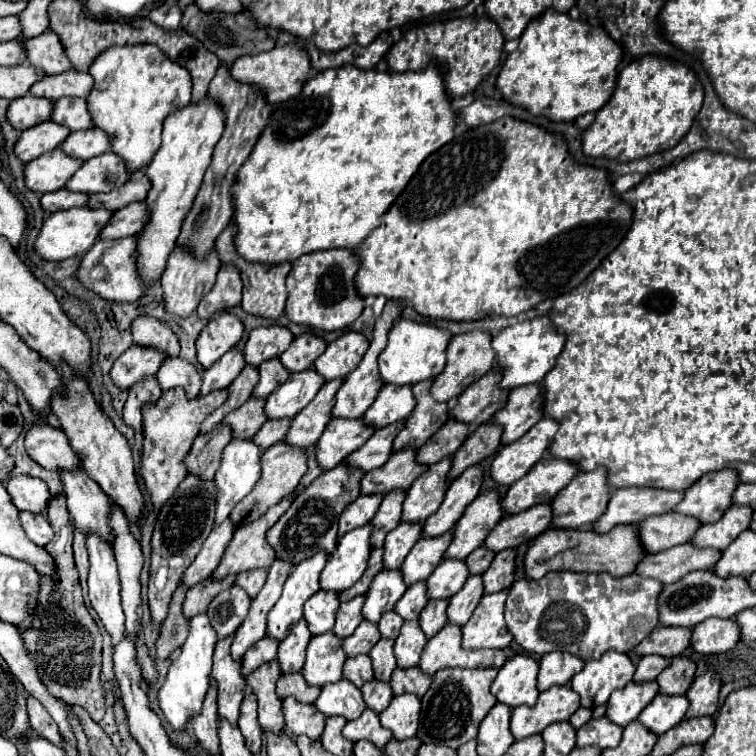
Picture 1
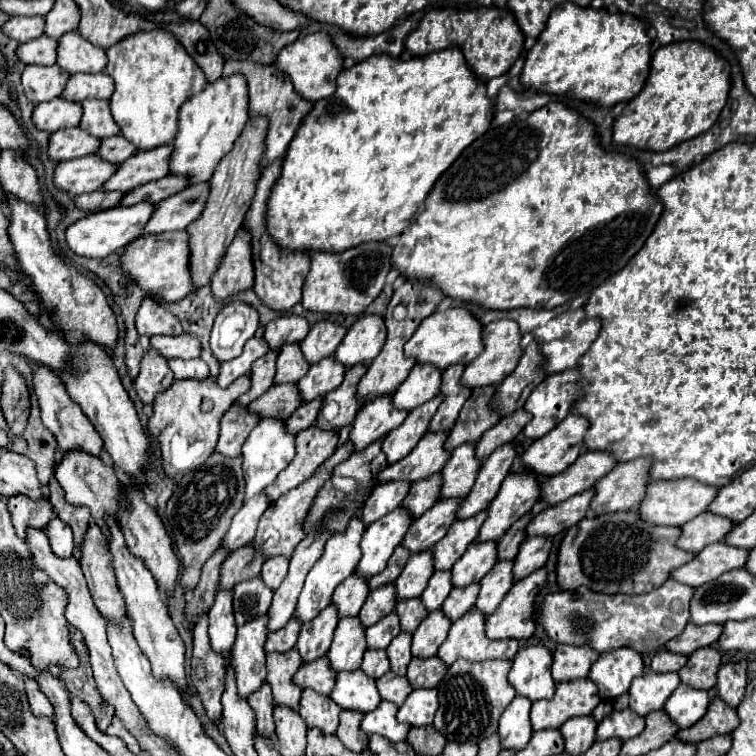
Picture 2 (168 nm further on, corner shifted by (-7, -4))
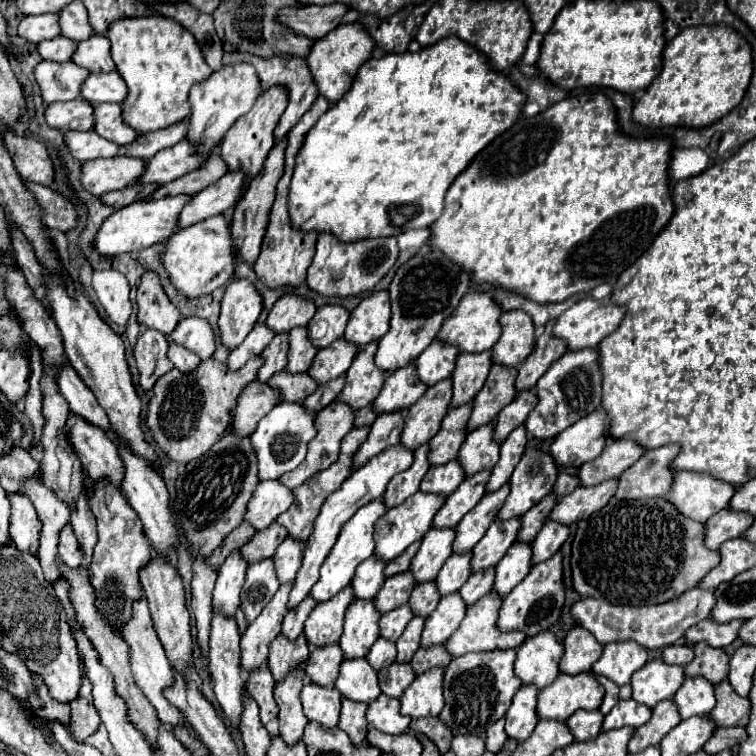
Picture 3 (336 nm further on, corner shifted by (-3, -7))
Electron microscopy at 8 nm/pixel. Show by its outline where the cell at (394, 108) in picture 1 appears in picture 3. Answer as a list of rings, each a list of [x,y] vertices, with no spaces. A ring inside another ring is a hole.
[[[447,37],[417,53],[387,53],[369,59],[351,89],[307,133],[297,155],[289,191],[289,213],[303,231],[331,231],[341,241],[391,237],[431,225],[443,215],[447,187],[473,157],[507,131],[521,115],[527,95],[501,71],[495,71],[475,47]]]

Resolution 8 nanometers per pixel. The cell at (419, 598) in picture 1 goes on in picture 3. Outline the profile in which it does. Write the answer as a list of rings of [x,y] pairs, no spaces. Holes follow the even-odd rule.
[[[471,551],[453,553],[437,575],[439,593],[449,595],[459,591],[459,587],[469,579],[469,575],[471,575]]]

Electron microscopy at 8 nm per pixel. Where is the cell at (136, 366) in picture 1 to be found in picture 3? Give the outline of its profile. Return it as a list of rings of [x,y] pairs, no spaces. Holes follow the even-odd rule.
[[[199,317],[181,319],[177,329],[169,335],[169,339],[195,351],[201,359],[209,359],[215,353],[213,327],[205,319],[199,319]]]

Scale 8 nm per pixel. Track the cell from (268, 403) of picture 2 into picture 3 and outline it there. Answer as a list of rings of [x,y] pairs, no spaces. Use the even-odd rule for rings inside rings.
[[[289,371],[275,373],[267,383],[281,391],[281,399],[287,399],[291,403],[299,403],[301,401],[301,391],[303,391],[303,399],[305,399],[319,387],[315,383],[315,379],[311,379],[307,373],[291,375]]]

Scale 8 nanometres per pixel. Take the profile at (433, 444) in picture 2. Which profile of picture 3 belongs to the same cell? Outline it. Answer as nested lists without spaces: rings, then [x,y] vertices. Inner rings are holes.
[[[471,403],[467,407],[459,407],[459,411],[451,411],[445,415],[439,433],[429,441],[431,465],[443,465],[451,459],[457,459],[459,447],[467,437],[467,419],[471,415]]]

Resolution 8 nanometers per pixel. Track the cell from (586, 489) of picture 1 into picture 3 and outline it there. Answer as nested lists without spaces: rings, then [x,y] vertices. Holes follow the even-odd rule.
[[[667,445],[647,451],[635,465],[619,477],[617,499],[645,499],[645,497],[663,497],[671,489],[671,459],[679,453],[679,447]]]

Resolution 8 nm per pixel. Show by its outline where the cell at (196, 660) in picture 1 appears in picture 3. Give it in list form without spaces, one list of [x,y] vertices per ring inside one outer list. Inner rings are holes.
[[[237,549],[219,567],[217,585],[213,591],[213,609],[215,611],[221,611],[225,615],[235,615],[235,611],[239,607],[239,593],[245,583],[247,565],[249,563],[243,559],[241,551]]]

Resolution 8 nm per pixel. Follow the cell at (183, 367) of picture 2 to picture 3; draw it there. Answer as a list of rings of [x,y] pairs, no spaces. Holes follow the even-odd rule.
[[[169,341],[167,357],[169,357],[171,363],[173,363],[179,371],[183,371],[183,373],[193,371],[193,369],[201,363],[201,359],[199,359],[193,351],[187,351],[185,347],[179,347],[177,343],[171,343],[171,341]]]

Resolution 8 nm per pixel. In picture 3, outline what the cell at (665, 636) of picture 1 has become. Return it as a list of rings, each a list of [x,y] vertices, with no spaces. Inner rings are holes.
[[[703,619],[685,633],[685,639],[689,645],[707,641],[711,647],[727,647],[739,637],[739,627],[743,623],[743,619],[735,619],[729,623],[715,623],[713,619]]]

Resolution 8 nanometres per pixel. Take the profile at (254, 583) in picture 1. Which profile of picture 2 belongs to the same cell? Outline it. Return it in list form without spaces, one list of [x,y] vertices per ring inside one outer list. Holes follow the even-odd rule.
[[[277,556],[277,558],[265,560],[263,570],[261,570],[261,578],[267,584],[267,588],[277,590],[279,584],[283,582],[283,578],[287,576],[287,568],[289,568],[289,560],[287,558]]]

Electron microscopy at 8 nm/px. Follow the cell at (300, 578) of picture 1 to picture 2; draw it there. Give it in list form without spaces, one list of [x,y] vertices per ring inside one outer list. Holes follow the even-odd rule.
[[[355,516],[355,518],[351,518],[351,522],[349,522],[349,526],[347,526],[347,530],[345,530],[343,534],[335,534],[335,536],[331,536],[331,538],[327,540],[325,550],[323,550],[323,556],[315,562],[315,566],[313,566],[311,572],[307,574],[305,586],[303,586],[303,590],[301,590],[301,594],[299,594],[299,600],[297,600],[297,606],[295,606],[295,614],[293,614],[293,616],[295,616],[301,624],[309,622],[309,620],[315,618],[323,608],[327,608],[329,602],[331,602],[331,594],[333,594],[333,590],[337,588],[337,584],[341,584],[347,576],[353,574],[353,570],[355,570],[355,566],[357,566],[357,560],[361,558],[359,542],[361,542],[363,530],[365,530],[365,526],[363,526],[361,518]]]

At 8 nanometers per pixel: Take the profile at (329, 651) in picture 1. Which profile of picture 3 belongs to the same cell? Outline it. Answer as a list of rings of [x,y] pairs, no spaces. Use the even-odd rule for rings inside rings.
[[[373,599],[367,603],[353,601],[345,615],[345,629],[339,639],[339,645],[345,653],[345,659],[365,657],[371,645],[379,639],[379,619]]]

